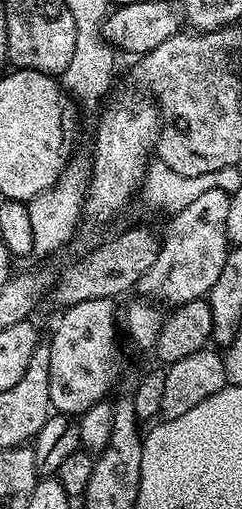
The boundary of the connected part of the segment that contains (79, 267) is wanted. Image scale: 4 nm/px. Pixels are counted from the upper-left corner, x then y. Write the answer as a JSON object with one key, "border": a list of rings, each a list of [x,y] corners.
{"border":[[[140,225],[122,232],[118,237],[103,243],[99,249],[91,251],[72,264],[52,285],[52,297],[58,307],[84,303],[88,299],[118,299],[122,293],[137,286],[156,261],[159,253],[160,239],[146,227]]]}

